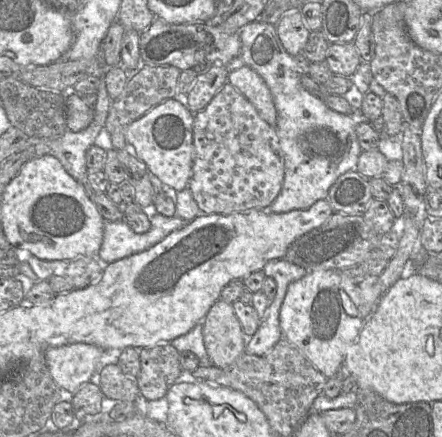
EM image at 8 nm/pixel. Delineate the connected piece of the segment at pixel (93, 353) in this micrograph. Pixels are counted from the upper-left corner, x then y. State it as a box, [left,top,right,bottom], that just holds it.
[44,343,121,396]

